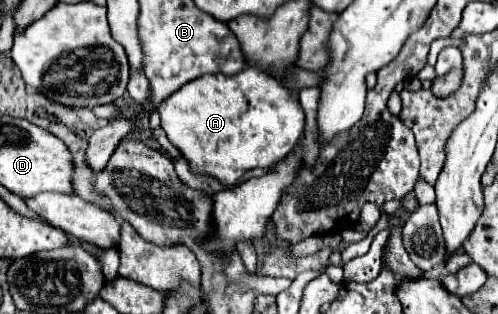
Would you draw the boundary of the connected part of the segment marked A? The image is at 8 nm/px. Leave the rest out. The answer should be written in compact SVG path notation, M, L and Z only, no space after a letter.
M251 66L237 76L213 74L187 82L159 106L159 114L161 128L165 130L171 144L179 148L181 156L189 162L191 172L199 176L211 176L223 186L233 186L247 170L269 168L287 158L287 154L299 144L305 130L305 112L289 88Z

